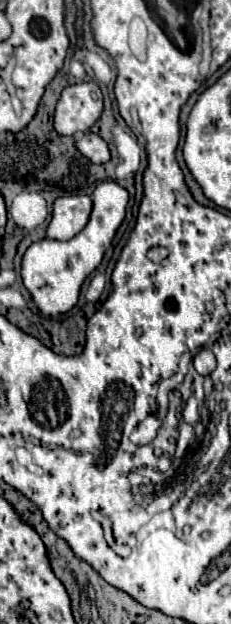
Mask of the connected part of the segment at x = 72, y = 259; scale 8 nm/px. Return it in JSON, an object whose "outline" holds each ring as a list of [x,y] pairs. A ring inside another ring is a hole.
{"outline":[[[103,182],[93,192],[93,212],[87,222],[87,226],[71,240],[57,242],[57,240],[39,240],[33,242],[25,256],[23,256],[23,284],[31,292],[33,302],[43,314],[63,314],[69,312],[77,302],[81,294],[81,286],[85,278],[101,264],[105,250],[111,246],[119,226],[125,220],[129,204],[129,192],[117,184],[117,182]]]}

